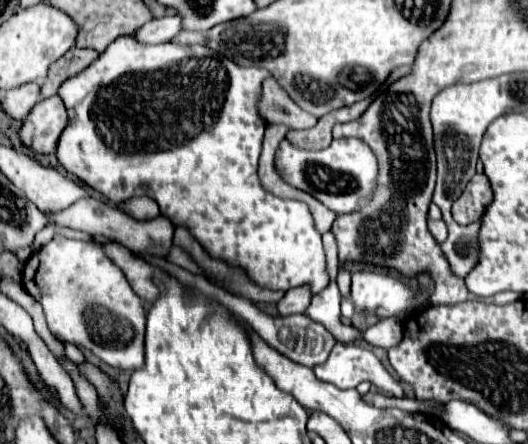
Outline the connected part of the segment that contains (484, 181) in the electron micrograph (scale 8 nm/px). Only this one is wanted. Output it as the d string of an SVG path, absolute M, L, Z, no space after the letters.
M474 175L472 181L462 191L460 199L454 201L452 205L454 221L458 225L470 225L478 221L484 215L486 207L492 203L492 199L494 199L494 193L488 178L484 175Z

